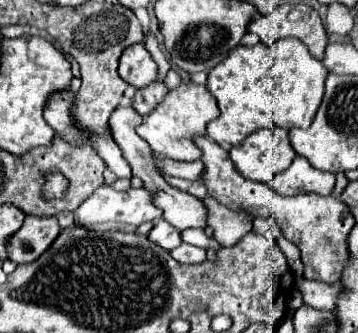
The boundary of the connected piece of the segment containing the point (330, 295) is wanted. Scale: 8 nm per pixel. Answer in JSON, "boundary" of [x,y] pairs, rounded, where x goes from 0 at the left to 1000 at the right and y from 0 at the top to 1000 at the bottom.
{"boundary":[[[838,832],[827,850],[855,916],[877,928],[911,928],[911,934],[933,928],[939,898],[950,886],[950,856],[916,856],[899,844],[855,844],[849,832]]]}

